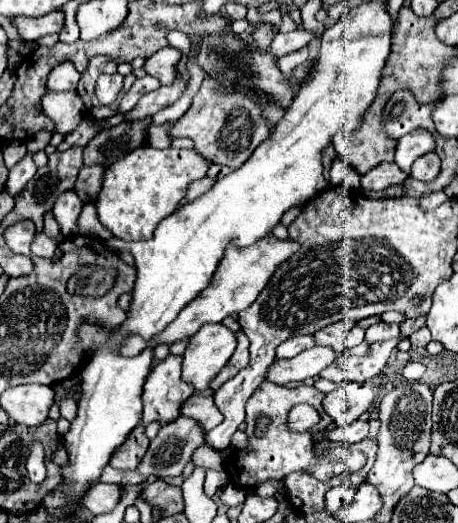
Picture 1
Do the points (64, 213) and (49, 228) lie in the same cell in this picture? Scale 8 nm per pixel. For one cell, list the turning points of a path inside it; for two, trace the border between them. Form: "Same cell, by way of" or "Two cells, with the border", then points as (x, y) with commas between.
Two cells, with the border (52, 211), (53, 215), (55, 216), (55, 219), (57, 220), (57, 223), (59, 223), (59, 227), (61, 227), (61, 233), (63, 233), (65, 238)

